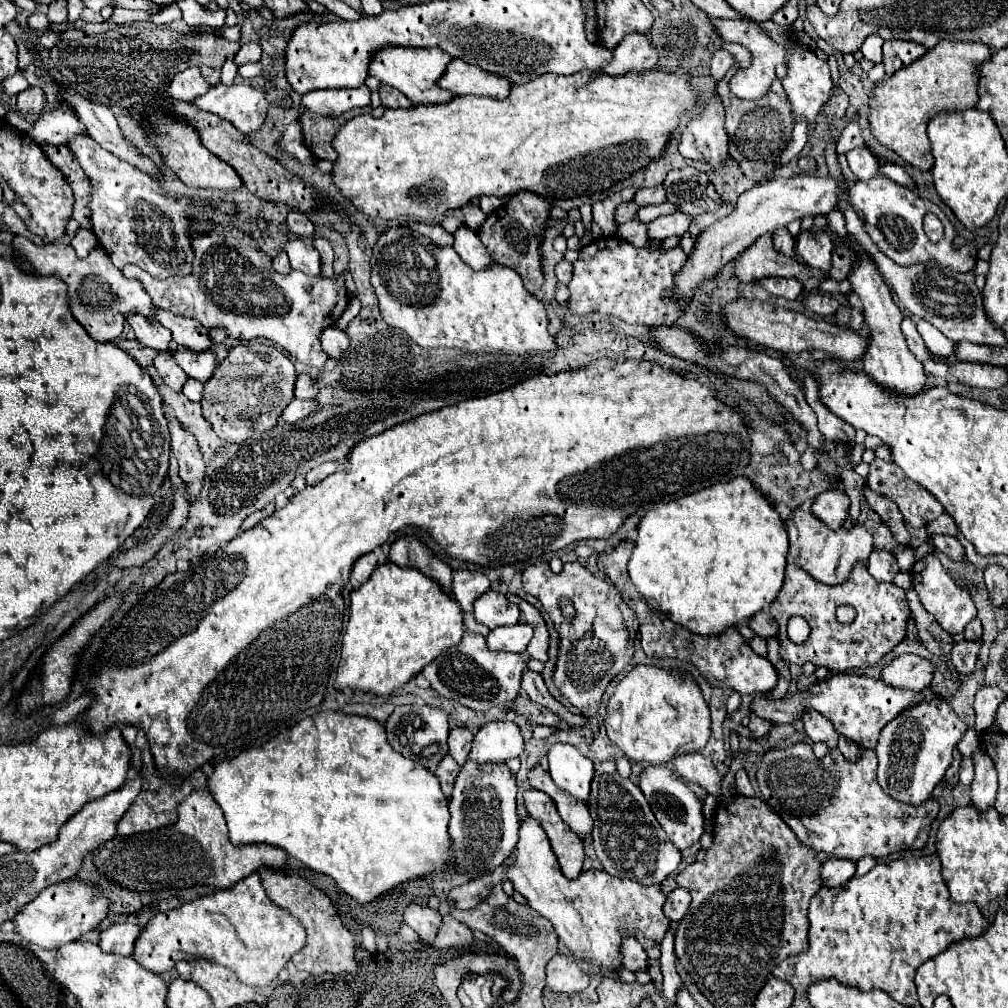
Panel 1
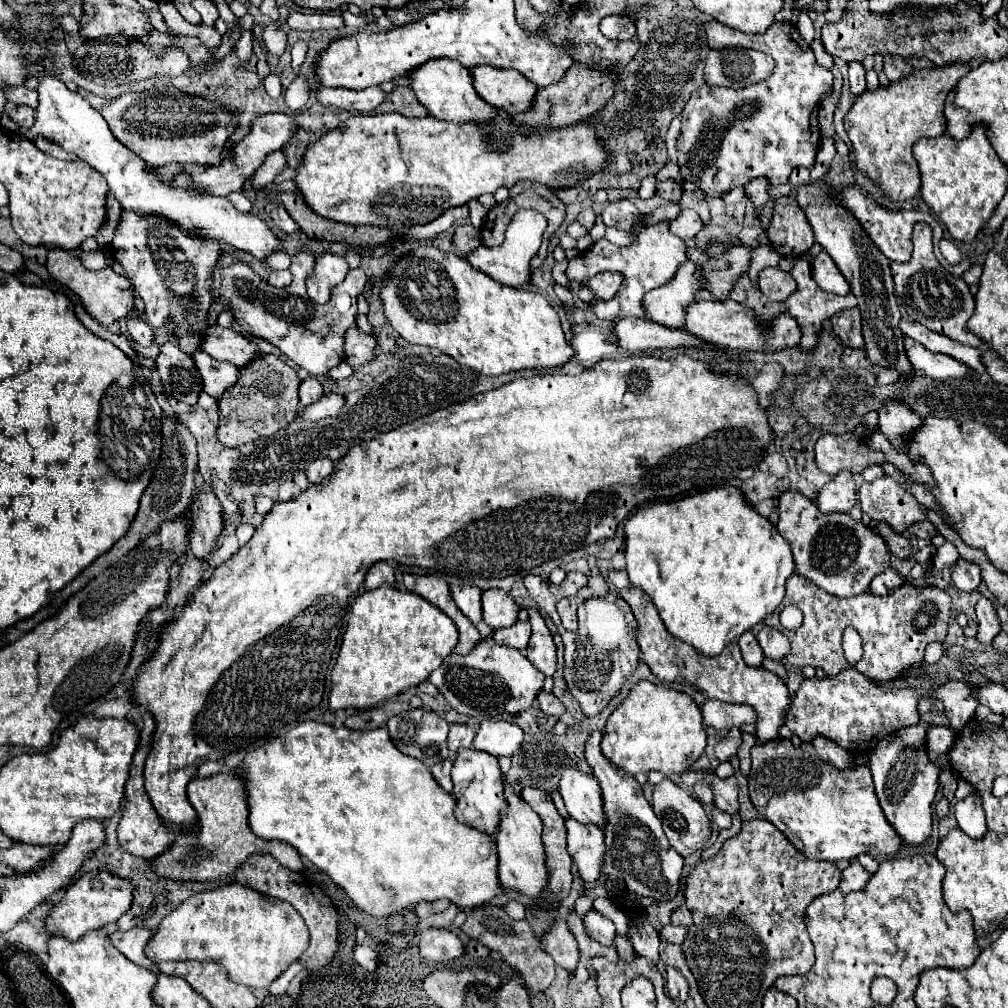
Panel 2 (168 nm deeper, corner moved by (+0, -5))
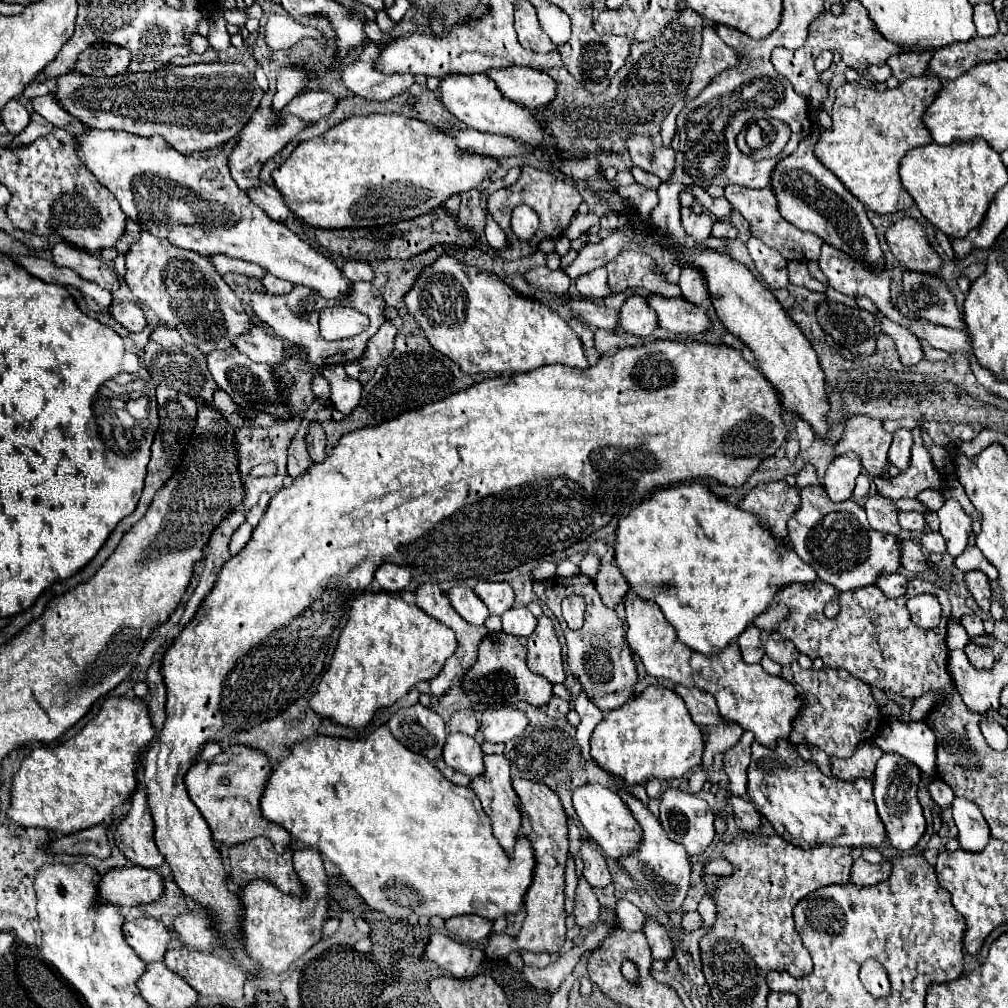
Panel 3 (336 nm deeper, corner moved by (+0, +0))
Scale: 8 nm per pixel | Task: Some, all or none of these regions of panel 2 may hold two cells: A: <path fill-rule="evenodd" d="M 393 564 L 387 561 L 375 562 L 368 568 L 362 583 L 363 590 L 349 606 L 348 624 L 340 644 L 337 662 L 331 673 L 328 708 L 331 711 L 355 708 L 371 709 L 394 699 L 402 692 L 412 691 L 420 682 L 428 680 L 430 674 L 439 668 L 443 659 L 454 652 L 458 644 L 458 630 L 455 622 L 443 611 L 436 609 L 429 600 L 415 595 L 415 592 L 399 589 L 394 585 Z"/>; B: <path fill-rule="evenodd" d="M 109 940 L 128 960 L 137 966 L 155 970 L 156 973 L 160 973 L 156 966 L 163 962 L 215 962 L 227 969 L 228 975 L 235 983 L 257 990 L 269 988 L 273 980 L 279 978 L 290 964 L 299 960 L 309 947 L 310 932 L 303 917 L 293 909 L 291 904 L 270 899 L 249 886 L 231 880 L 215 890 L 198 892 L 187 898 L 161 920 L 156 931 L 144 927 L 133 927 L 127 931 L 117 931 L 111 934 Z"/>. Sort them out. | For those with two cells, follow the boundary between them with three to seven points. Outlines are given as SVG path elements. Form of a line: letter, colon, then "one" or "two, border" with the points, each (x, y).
A: two, border (393, 585), (382, 583), (372, 589), (363, 589)
B: two, border (154, 931), (143, 950), (146, 957), (155, 966)

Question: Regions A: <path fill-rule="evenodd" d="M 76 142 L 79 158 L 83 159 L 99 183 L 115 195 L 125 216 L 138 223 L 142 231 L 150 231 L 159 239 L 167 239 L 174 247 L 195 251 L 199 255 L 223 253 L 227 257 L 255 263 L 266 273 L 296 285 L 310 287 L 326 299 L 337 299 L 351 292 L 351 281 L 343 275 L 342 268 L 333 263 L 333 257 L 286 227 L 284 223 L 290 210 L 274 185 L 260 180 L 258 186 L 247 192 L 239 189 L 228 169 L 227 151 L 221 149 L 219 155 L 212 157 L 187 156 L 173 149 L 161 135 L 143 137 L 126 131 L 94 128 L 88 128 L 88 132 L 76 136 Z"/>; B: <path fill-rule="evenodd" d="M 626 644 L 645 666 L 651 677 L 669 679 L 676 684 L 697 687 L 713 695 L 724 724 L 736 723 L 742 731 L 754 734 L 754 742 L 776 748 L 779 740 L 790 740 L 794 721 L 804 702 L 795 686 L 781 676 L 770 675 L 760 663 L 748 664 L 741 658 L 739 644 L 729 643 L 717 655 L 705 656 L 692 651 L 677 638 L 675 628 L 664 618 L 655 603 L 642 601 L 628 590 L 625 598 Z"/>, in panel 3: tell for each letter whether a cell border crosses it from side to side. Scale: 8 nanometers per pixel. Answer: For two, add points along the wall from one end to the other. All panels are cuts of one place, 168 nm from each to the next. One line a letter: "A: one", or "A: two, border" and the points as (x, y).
A: two, border (246, 192), (248, 198), (260, 209), (274, 220), (283, 223)
B: one

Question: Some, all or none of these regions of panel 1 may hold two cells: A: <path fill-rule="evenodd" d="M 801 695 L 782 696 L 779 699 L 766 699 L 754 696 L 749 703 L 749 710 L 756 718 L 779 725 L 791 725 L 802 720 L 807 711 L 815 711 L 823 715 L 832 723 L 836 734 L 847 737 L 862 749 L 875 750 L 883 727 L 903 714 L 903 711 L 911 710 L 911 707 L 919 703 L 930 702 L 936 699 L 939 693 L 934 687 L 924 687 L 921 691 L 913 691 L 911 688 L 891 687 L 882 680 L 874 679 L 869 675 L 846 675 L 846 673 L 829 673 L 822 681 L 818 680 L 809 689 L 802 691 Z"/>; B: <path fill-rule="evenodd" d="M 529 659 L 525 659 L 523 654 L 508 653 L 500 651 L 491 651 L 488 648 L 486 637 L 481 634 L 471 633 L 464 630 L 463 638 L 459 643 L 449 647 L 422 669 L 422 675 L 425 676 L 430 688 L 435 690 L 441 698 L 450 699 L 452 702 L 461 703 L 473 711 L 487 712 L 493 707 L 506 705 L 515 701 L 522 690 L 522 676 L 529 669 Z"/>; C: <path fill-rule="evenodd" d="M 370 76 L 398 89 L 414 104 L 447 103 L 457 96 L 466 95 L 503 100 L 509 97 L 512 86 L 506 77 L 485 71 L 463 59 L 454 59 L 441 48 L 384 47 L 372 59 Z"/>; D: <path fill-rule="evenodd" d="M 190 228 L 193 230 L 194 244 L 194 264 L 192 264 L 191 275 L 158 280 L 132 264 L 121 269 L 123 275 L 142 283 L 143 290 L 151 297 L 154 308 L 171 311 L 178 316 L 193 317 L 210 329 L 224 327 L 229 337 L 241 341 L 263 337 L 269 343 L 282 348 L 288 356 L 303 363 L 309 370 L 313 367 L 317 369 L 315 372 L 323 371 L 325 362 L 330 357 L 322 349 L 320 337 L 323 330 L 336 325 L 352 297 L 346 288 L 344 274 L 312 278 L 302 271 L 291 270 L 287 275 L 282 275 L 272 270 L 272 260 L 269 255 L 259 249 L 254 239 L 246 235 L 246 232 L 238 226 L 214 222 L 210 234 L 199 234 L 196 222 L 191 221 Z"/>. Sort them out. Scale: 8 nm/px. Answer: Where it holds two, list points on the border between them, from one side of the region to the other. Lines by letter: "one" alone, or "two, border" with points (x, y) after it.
A: one
B: one
C: two, border (454, 59), (446, 67), (438, 84), (458, 95)
D: one

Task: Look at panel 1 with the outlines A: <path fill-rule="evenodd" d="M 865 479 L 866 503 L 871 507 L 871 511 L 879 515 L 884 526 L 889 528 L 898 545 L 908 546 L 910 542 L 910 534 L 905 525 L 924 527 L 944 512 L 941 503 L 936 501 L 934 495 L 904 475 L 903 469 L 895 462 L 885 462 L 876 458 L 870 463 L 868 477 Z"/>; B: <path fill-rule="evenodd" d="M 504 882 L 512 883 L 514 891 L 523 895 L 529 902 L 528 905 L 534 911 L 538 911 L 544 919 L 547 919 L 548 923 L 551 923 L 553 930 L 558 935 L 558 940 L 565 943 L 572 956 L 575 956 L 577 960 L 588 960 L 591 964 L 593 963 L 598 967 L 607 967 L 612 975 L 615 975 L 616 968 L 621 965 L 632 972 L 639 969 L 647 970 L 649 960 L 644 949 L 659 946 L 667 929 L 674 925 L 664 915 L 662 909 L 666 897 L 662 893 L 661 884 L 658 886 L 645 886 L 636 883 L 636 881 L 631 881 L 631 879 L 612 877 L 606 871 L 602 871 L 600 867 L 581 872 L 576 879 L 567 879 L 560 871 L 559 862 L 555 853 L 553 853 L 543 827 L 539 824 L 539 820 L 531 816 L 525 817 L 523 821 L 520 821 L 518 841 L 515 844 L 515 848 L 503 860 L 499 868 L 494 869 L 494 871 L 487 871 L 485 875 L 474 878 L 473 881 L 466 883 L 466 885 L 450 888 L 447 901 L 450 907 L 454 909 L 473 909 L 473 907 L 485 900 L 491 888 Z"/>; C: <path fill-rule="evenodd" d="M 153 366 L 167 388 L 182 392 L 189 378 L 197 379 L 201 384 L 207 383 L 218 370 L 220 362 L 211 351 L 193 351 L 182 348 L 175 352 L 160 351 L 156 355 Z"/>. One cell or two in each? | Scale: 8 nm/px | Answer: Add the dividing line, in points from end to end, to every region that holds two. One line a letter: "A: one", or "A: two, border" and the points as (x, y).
A: two, border (865, 486), (890, 498), (895, 503), (906, 524)
B: two, border (644, 948), (635, 938), (627, 935), (618, 946), (621, 955), (620, 962), (622, 964)
C: two, border (172, 352), (174, 361), (189, 377)

